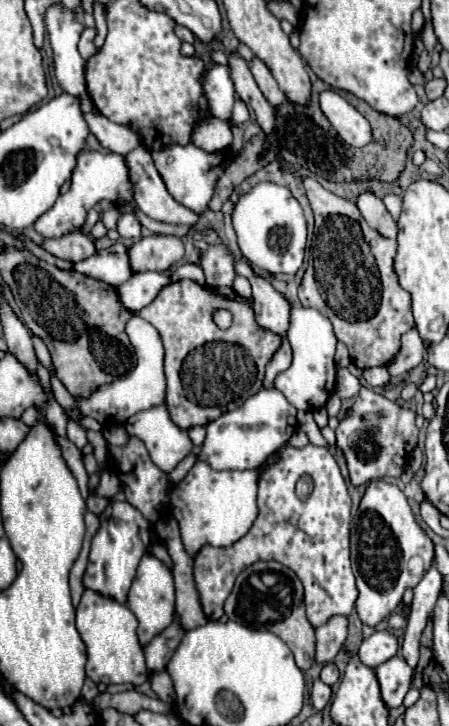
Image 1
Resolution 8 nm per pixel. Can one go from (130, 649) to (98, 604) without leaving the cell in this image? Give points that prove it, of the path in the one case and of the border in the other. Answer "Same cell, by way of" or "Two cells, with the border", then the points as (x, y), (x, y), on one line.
Same cell, by way of (108, 629)

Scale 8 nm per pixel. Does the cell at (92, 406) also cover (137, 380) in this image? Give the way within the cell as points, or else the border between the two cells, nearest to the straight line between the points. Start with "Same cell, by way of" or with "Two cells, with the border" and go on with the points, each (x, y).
Same cell, by way of (114, 391)

